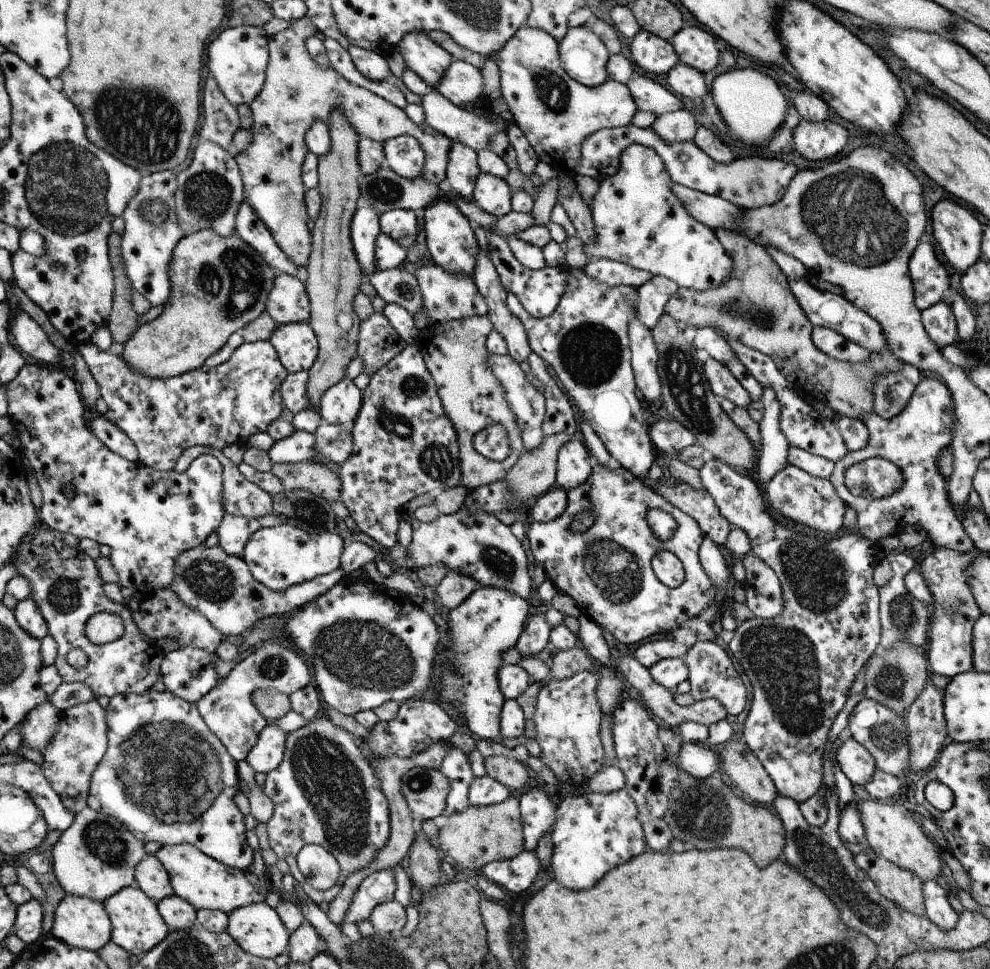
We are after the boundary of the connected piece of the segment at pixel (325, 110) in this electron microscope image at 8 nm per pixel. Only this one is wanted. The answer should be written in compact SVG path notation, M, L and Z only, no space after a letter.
M306 14L302 18L293 20L288 28L269 36L269 61L265 72L265 81L261 94L250 103L253 114L253 125L250 130L253 134L250 146L244 152L235 154L237 164L244 180L245 202L248 203L265 223L266 228L273 233L278 246L296 266L307 266L313 250L313 233L308 229L309 213L306 206L306 188L303 180L303 166L305 156L309 152L306 144L306 134L317 120L329 122L332 112L342 109L350 124L354 125L360 136L385 144L390 139L400 135L410 135L419 140L425 151L425 166L421 177L428 182L438 185L447 178L449 168L449 152L454 144L445 133L438 132L426 121L414 123L406 116L404 109L390 104L370 89L353 85L343 75L338 74L331 66L322 67L313 60L308 40L317 32L313 20Z

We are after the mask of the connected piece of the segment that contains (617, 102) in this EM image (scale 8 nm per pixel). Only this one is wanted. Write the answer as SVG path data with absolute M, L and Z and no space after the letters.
M521 27L517 34L497 51L494 61L499 68L502 97L513 114L514 122L522 129L540 160L550 165L558 176L577 175L577 164L581 160L580 149L587 136L602 129L629 125L639 109L633 99L633 93L624 83L608 78L600 86L587 87L574 80L561 64L560 41L541 28Z

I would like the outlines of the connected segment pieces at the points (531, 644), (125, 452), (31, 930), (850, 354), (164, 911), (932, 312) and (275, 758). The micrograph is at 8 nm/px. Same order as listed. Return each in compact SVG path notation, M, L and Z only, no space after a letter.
M545 609L535 610L534 616L530 617L530 622L522 631L521 638L518 639L516 649L522 657L529 657L530 654L540 654L549 641L553 628L545 619Z
M96 414L92 416L90 426L110 450L126 457L129 461L139 460L139 454L132 439L108 419Z
M32 898L18 906L18 918L13 931L27 945L36 943L44 932L44 904Z
M813 327L811 339L818 350L839 361L849 363L867 363L871 352L838 334L834 329Z
M178 895L167 896L160 902L160 914L173 930L186 930L197 925L197 910Z
M938 301L934 306L921 311L921 321L928 336L940 348L958 342L957 322L949 304Z
M269 724L262 730L257 743L246 759L254 772L268 774L283 761L287 734Z

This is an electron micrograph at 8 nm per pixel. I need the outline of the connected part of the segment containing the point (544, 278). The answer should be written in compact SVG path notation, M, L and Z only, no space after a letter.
M487 232L488 255L492 263L497 267L497 273L501 276L502 284L505 285L508 293L514 294L521 301L526 310L538 319L550 316L558 306L565 286L568 284L568 273L565 268L544 267L543 269L530 270L518 262L514 256L507 238L493 232Z

